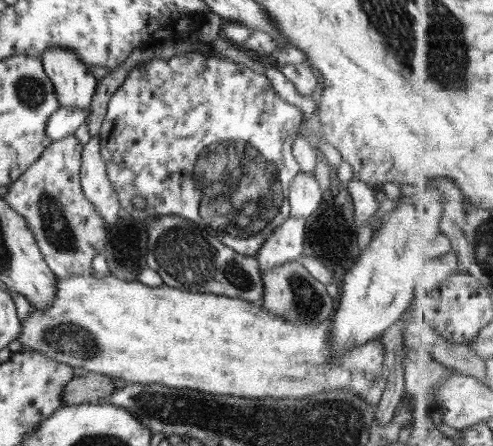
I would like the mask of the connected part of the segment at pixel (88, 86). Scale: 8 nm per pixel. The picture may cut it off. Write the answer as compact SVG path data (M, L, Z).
M58 47L48 49L40 59L44 71L54 84L60 105L90 109L98 79L79 56Z

